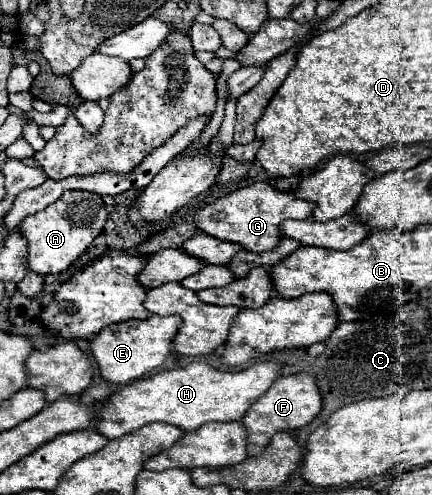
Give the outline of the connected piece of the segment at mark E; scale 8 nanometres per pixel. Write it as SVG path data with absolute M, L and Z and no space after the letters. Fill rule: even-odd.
M149 315L143 321L123 321L103 327L103 331L99 331L91 339L91 353L99 365L101 377L117 385L125 385L145 377L147 373L163 365L165 359L169 357L177 329L179 329L179 317L161 317L161 315Z

